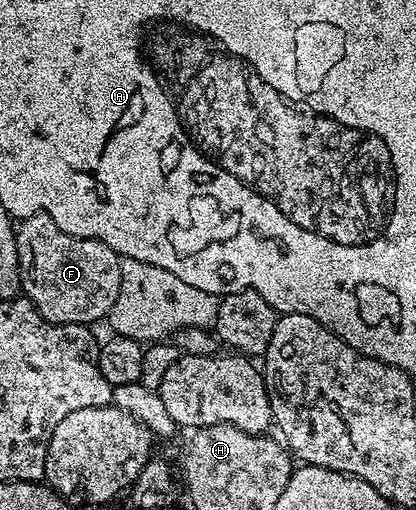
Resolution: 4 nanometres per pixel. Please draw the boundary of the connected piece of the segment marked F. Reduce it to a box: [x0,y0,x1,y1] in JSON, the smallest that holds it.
[16,213,122,327]

